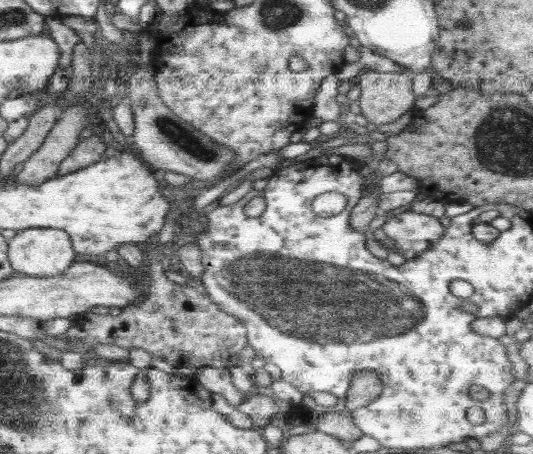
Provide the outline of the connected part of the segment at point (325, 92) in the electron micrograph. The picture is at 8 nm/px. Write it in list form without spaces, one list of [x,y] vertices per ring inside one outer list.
[[[330,74],[324,78],[318,90],[314,92],[316,94],[312,101],[314,108],[310,117],[320,118],[324,123],[338,120],[340,105],[336,101],[336,96],[339,94],[339,83],[336,74]]]

